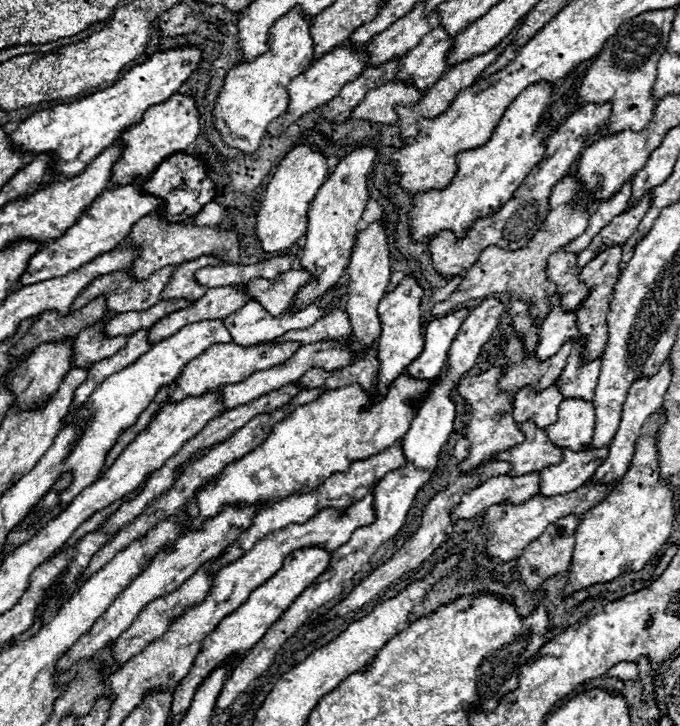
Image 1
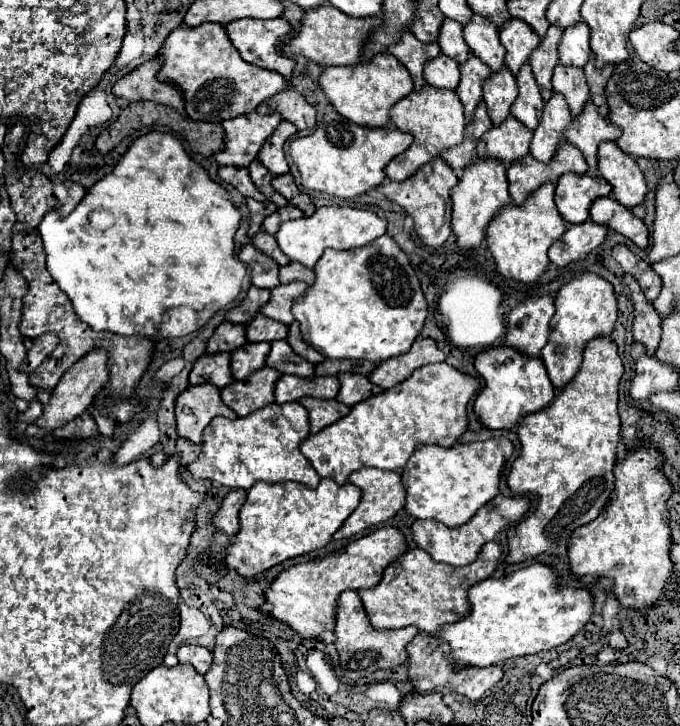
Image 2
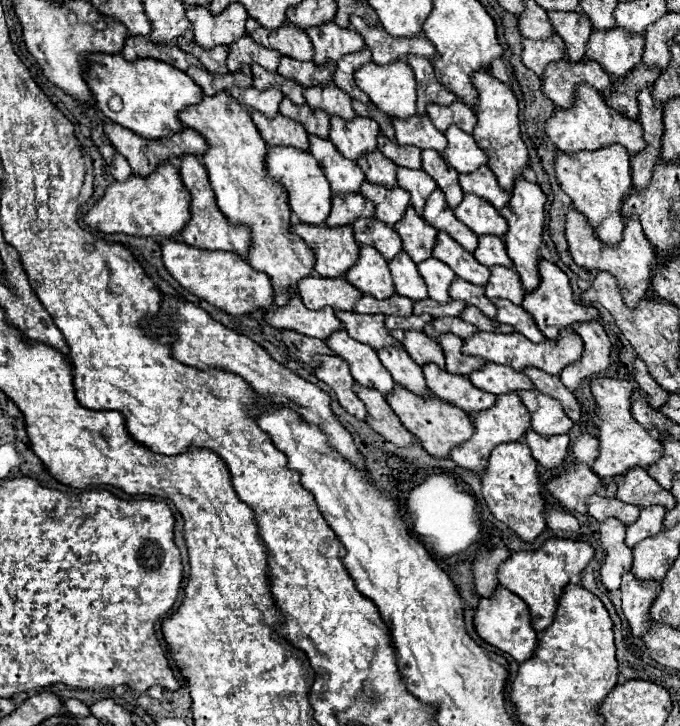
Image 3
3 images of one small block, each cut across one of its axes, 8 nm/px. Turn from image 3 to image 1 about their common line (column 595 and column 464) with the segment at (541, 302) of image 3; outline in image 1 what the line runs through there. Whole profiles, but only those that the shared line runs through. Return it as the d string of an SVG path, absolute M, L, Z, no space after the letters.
M468 308L454 312L452 316L442 316L430 320L424 332L424 350L422 354L408 366L408 374L418 380L436 380L448 360L450 346L458 334L458 328L470 314Z

